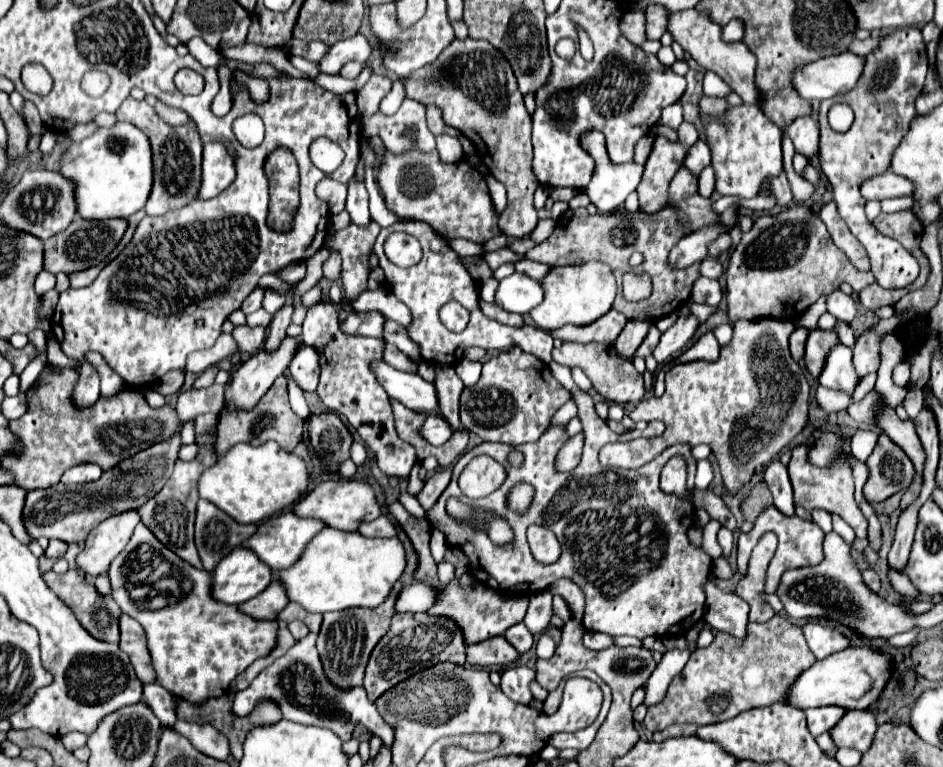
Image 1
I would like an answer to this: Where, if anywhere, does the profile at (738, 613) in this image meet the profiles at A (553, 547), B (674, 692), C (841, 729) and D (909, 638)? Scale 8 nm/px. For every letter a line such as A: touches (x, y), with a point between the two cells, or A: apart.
A: apart
B: touches (732, 634)
C: apart
D: apart

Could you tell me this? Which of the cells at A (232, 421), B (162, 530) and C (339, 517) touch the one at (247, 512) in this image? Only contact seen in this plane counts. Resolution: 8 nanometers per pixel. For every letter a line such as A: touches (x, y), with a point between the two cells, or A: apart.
A: touches (257, 445)
B: touches (201, 474)
C: touches (302, 497)

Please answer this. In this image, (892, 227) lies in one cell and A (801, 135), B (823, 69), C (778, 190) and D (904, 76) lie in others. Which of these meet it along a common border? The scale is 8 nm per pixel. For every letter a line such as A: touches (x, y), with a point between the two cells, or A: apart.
A: apart
B: apart
C: apart
D: touches (891, 237)

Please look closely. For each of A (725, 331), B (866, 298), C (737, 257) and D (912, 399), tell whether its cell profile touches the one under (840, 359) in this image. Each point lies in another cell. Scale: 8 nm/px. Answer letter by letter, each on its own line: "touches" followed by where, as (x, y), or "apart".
A: apart
B: apart
C: apart
D: apart

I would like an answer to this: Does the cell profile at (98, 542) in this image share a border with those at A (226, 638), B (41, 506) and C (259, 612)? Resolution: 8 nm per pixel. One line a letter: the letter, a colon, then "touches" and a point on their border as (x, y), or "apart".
A: touches (123, 548)
B: touches (107, 518)
C: apart

